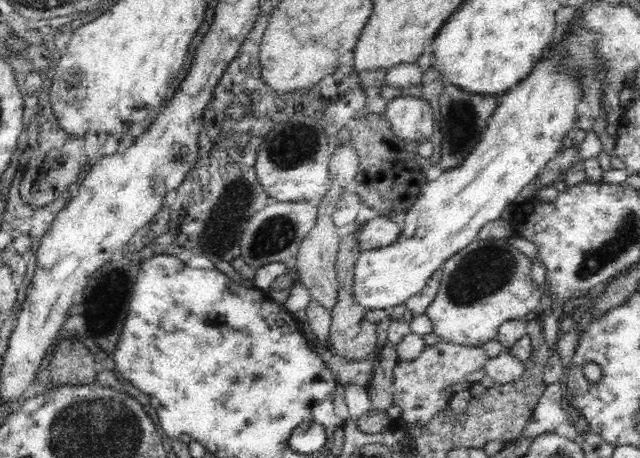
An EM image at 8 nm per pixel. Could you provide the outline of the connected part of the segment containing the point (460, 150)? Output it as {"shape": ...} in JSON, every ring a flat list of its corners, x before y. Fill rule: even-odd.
{"shape":[[455,84,443,86,440,95,440,132,442,134,441,159,438,166,442,172,460,166,461,162,470,154,470,151,480,140,481,134,486,128,487,120,497,107,494,95,472,93,462,90]]}

